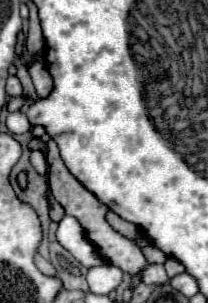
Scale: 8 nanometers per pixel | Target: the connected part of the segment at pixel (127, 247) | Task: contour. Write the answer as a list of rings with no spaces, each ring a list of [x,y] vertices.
[[[45,133],[43,135],[43,141],[47,141],[47,163],[49,163],[49,189],[51,189],[51,195],[65,207],[67,215],[73,215],[85,229],[87,233],[87,239],[99,249],[99,253],[115,267],[119,267],[121,271],[129,273],[129,275],[135,275],[135,273],[143,273],[143,283],[151,283],[151,285],[161,285],[161,283],[167,283],[169,277],[165,273],[165,267],[163,265],[151,265],[145,261],[141,249],[127,237],[123,237],[121,233],[117,233],[107,221],[105,221],[105,213],[109,211],[109,207],[105,203],[101,203],[93,193],[89,193],[89,189],[85,189],[71,173],[69,169],[65,167],[65,163],[61,161],[61,155],[59,155],[59,149],[57,149],[57,143]]]

